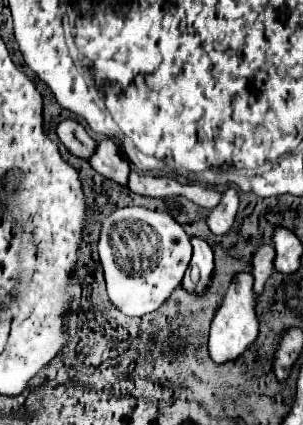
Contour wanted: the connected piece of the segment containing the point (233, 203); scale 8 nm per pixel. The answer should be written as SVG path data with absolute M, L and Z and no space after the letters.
M227 189L221 197L219 207L215 211L209 211L207 225L215 235L227 235L235 223L235 215L239 209L239 195L235 189Z

